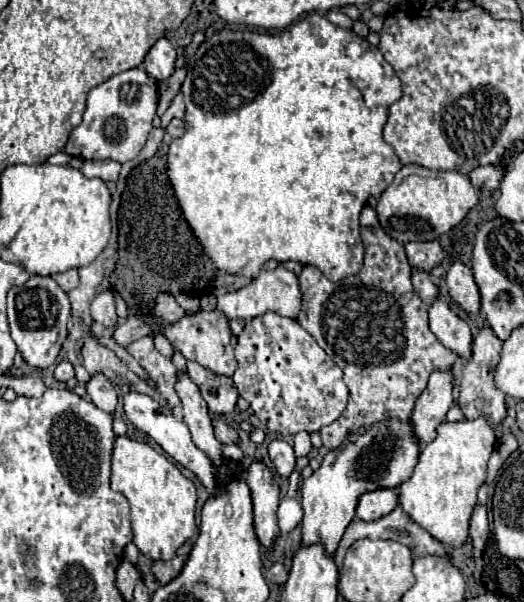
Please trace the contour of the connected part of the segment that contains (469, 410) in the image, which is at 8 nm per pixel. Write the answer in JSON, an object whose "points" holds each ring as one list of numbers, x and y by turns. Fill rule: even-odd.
{"points":[[484,326,480,330,480,334,474,338,472,358,468,360,464,374,462,374,462,388,460,388,458,404,460,404,466,420,476,420,476,418,484,416,488,420,488,424,498,426,506,418,504,394,494,386,494,368,500,360,500,350,502,350,502,340,492,332,490,326]]}

